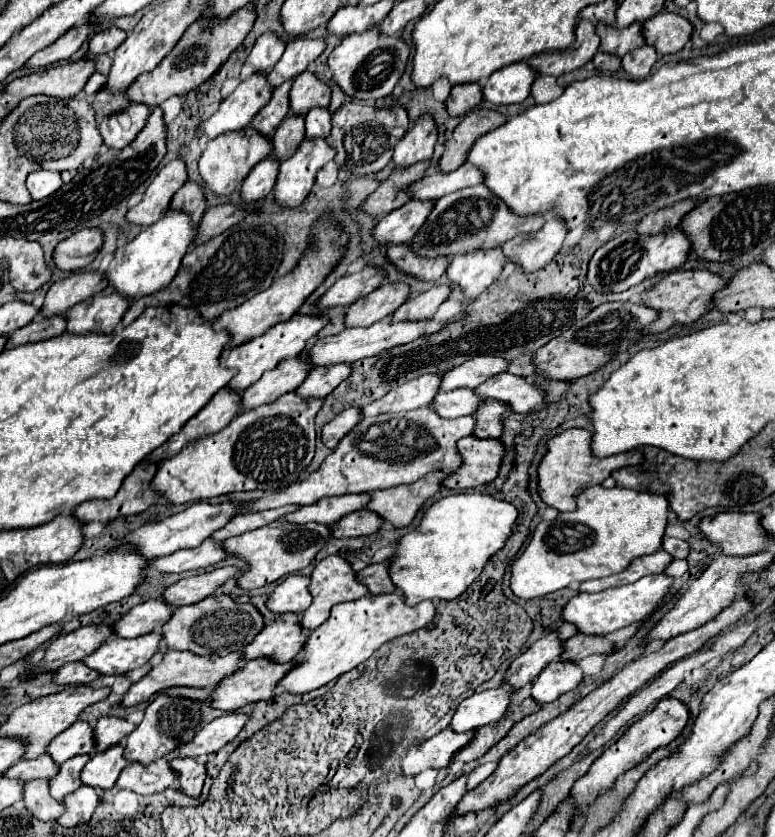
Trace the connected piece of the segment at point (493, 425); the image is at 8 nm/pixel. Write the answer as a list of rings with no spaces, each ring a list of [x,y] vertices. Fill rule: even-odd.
[[[486,400],[478,406],[478,410],[472,414],[476,418],[476,426],[472,430],[472,436],[476,438],[498,438],[502,432],[502,418],[504,414],[510,414],[504,404],[498,404],[496,400]]]

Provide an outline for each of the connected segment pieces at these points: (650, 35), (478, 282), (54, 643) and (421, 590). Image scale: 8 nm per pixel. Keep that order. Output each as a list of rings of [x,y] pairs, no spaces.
[[[660,12],[644,22],[646,44],[654,46],[660,54],[674,54],[684,48],[692,36],[692,24],[672,12]]]
[[[478,248],[466,252],[462,256],[454,256],[452,264],[446,272],[450,282],[462,288],[462,292],[470,298],[484,292],[508,264],[508,256],[504,256],[502,248]]]
[[[98,626],[98,628],[78,628],[70,634],[56,636],[50,640],[42,662],[38,664],[38,672],[56,672],[60,666],[68,662],[76,662],[86,658],[98,644],[102,644],[108,636],[112,636],[110,626]]]
[[[452,494],[434,502],[422,516],[416,530],[404,534],[396,540],[394,556],[390,558],[390,578],[396,590],[402,592],[408,606],[414,606],[422,600],[454,600],[458,598],[482,572],[488,558],[498,552],[508,536],[512,534],[512,524],[516,522],[518,512],[512,504],[504,500],[486,496],[486,494]]]

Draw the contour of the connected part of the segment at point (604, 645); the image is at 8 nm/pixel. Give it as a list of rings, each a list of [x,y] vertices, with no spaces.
[[[572,636],[570,640],[562,642],[562,654],[558,660],[578,664],[582,658],[592,654],[610,654],[612,642],[602,636]]]

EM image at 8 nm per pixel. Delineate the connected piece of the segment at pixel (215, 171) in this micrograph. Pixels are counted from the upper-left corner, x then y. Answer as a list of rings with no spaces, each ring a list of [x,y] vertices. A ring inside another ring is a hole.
[[[246,126],[238,132],[224,132],[216,138],[212,138],[206,146],[206,150],[200,156],[200,174],[204,184],[214,190],[216,194],[230,194],[236,190],[236,186],[248,176],[248,172],[266,156],[272,152],[272,142],[268,136],[260,134],[252,126]]]

